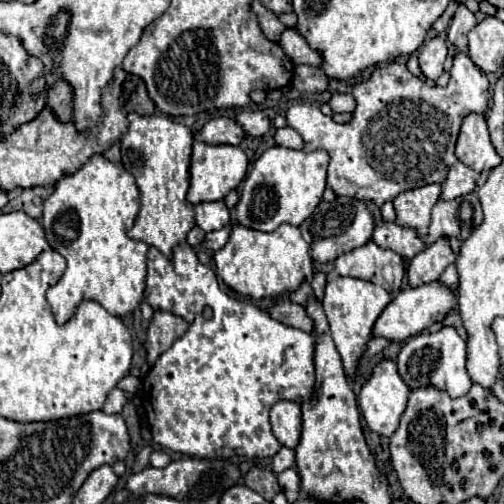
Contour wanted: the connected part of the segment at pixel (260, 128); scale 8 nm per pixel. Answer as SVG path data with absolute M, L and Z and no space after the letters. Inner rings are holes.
M242 111L234 117L234 121L246 131L246 135L250 137L262 137L268 127L270 127L270 119L262 113L262 111Z

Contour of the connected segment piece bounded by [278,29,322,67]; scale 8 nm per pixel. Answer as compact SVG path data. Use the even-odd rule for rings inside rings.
M284 29L282 35L280 35L280 41L278 45L286 51L286 55L290 55L290 61L294 65L312 65L312 67L318 67L322 63L322 57L318 51L312 51L308 47L308 43L298 35L296 29Z

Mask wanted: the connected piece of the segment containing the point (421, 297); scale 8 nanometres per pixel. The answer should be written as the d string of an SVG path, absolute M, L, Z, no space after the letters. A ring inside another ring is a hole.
M438 281L430 283L430 285L422 285L422 287L408 287L402 289L388 305L386 309L380 313L380 317L376 319L374 327L372 327L372 335L374 337L384 337L388 341L406 341L414 335L418 335L420 331L428 329L432 323L442 321L448 311L456 305L456 297L452 295L452 291L448 287L442 287Z

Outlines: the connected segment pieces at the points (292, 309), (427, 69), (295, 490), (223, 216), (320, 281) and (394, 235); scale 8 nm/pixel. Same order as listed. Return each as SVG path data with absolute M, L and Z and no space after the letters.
M278 301L272 309L270 309L270 315L284 323L284 325L290 325L290 327L296 327L296 329L302 329L302 331L308 331L312 333L314 331L314 321L306 315L306 309L298 303L292 303L292 301Z
M432 37L420 47L420 69L422 73L436 81L442 75L442 65L446 59L446 43L442 37Z
M292 467L292 469L286 469L282 473L278 473L278 483L282 487L282 493L286 495L288 503L294 503L300 495L302 495L302 489L300 489L300 475L298 471Z
M224 201L196 205L196 225L204 231L218 231L230 225L230 211Z
M316 272L311 282L311 287L315 297L322 301L324 296L324 288L326 285L326 274L322 272Z
M396 223L376 225L376 229L372 233L372 241L378 243L380 247L388 247L394 253L404 255L404 257L414 257L426 249L416 231L400 227Z

